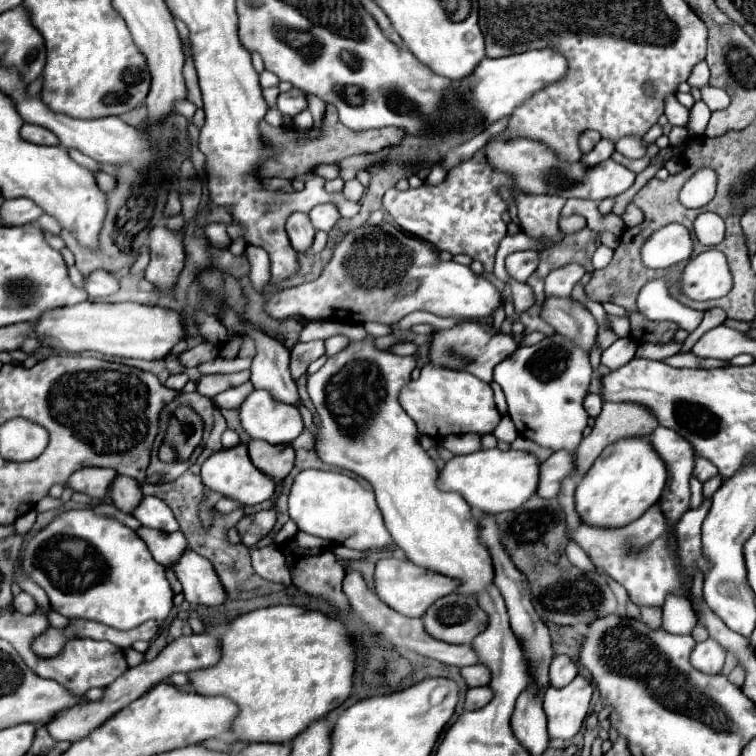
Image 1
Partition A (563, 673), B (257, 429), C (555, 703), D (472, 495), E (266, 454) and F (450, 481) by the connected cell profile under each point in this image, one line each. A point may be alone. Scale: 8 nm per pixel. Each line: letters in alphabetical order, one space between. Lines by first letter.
A
B
C
D F
E

